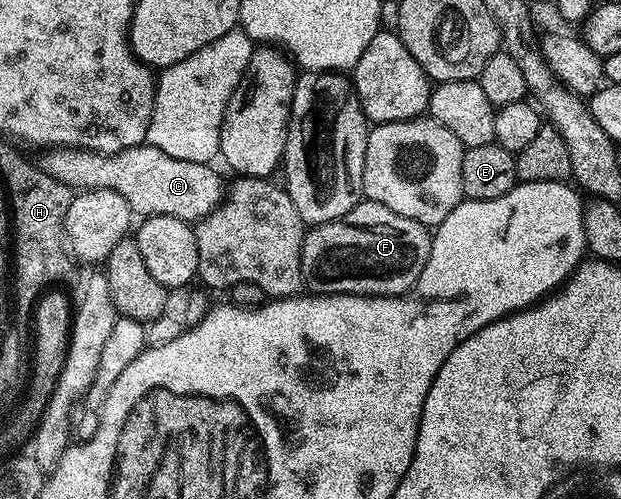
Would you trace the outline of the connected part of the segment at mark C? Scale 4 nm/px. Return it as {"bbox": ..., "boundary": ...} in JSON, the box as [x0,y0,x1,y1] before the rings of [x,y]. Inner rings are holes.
{"bbox":[39,142,223,222],"boundary":[[[148,142],[118,152],[91,152],[87,148],[60,148],[53,146],[39,166],[51,178],[63,182],[74,190],[102,188],[123,194],[130,213],[138,217],[170,216],[196,222],[216,208],[223,198],[221,176],[212,163],[183,162],[183,158],[171,158]]]}

